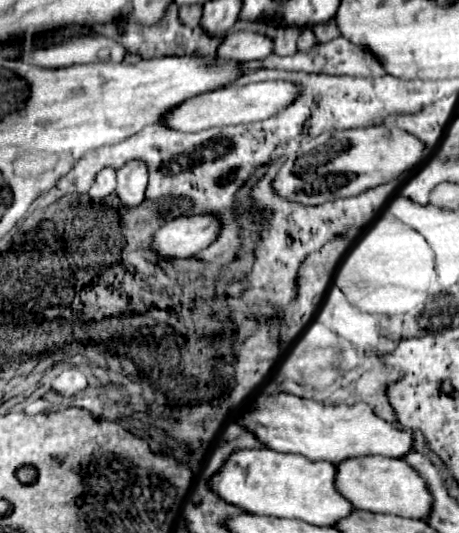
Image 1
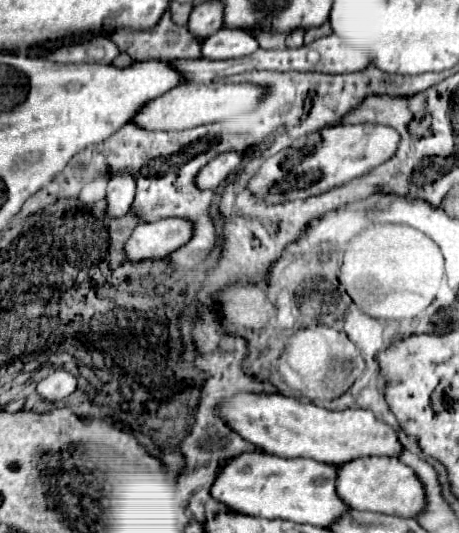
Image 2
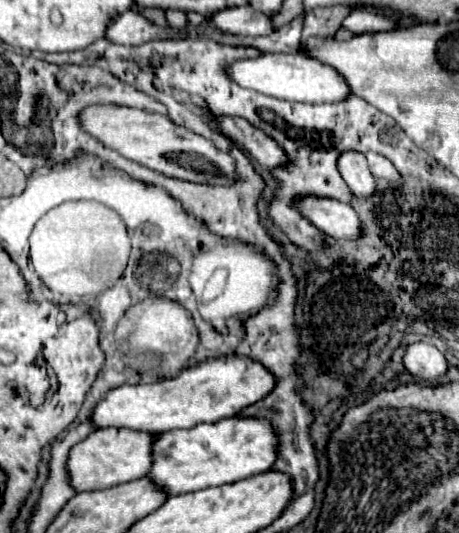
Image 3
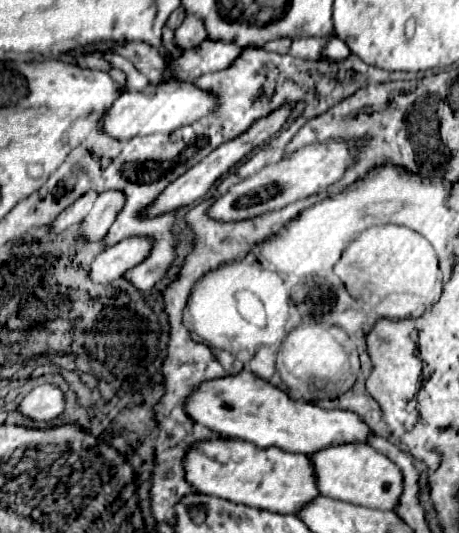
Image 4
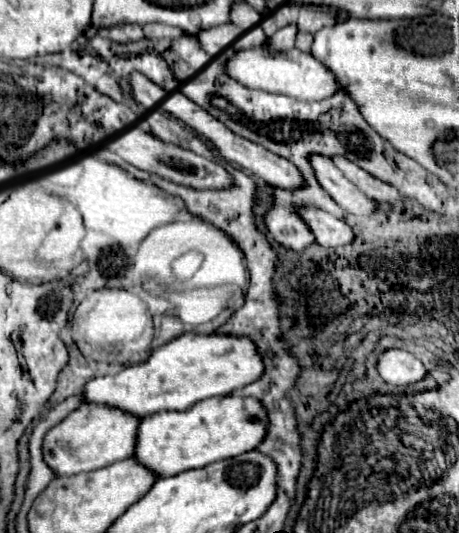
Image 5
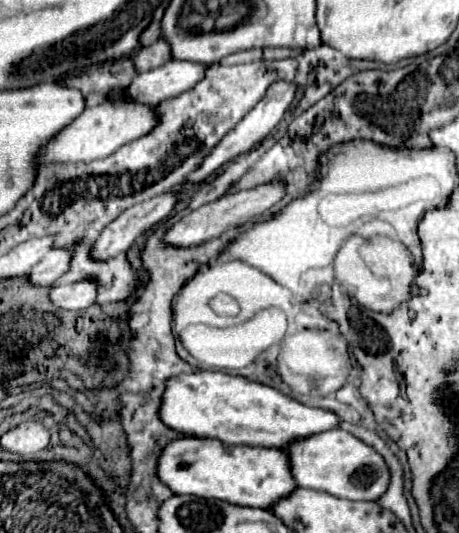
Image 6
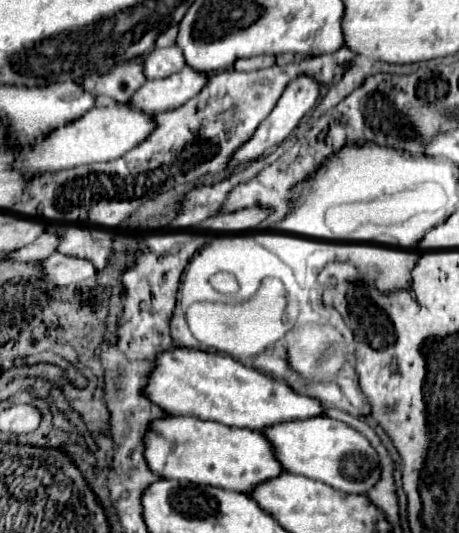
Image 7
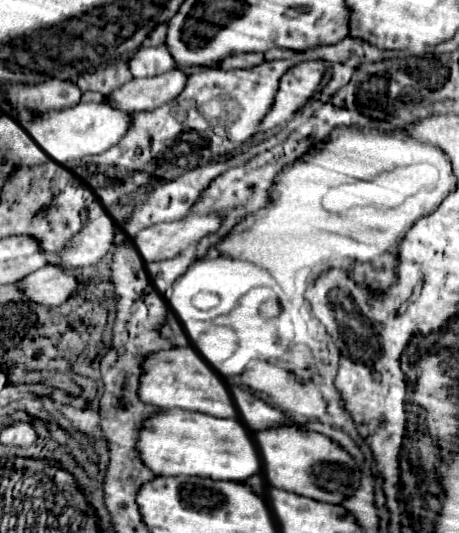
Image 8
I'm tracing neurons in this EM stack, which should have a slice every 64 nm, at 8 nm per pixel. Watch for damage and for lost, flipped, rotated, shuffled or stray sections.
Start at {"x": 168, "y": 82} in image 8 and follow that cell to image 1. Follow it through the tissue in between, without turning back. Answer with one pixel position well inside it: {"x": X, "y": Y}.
{"x": 240, "y": 46}

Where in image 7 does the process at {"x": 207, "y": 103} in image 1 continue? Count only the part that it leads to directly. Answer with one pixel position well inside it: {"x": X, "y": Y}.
{"x": 106, "y": 134}

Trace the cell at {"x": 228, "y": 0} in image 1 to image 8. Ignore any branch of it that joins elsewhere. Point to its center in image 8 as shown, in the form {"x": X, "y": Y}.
{"x": 152, "y": 61}

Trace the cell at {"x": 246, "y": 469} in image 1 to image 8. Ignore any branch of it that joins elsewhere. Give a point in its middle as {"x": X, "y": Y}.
{"x": 173, "y": 444}

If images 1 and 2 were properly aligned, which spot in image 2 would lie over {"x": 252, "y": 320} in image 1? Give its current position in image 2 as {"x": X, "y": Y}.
{"x": 239, "y": 312}

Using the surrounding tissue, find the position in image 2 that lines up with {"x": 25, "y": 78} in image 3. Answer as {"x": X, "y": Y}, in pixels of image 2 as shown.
{"x": 440, "y": 99}

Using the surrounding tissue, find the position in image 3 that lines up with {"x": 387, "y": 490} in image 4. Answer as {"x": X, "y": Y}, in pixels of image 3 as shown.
{"x": 92, "y": 467}

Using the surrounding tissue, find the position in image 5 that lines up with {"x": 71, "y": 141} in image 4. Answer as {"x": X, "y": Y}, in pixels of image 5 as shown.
{"x": 350, "y": 97}

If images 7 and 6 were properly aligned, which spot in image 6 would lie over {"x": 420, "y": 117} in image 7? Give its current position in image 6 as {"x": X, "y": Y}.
{"x": 405, "y": 105}

